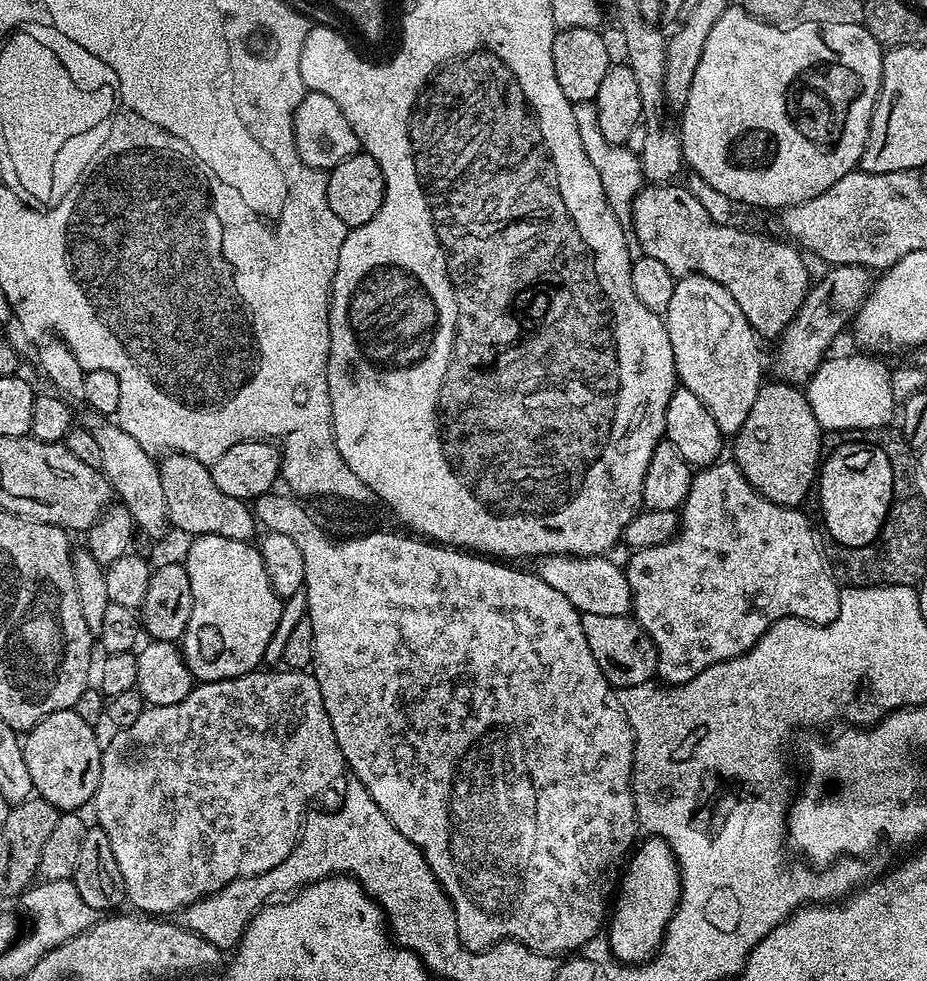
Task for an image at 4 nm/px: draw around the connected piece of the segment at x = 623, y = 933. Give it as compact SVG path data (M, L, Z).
M641 839L640 849L638 844L627 857L606 924L608 946L621 964L642 964L651 960L659 952L670 918L680 905L680 867L676 864L676 855L665 840L644 839L648 840Z

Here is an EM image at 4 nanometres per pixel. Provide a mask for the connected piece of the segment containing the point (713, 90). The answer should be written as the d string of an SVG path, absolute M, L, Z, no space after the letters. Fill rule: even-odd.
M729 6L722 14L722 18L714 22L714 30L710 30L706 38L706 47L702 50L698 71L694 74L694 83L690 85L690 98L686 98L682 109L684 117L680 120L678 135L685 165L689 169L692 167L691 171L695 175L701 176L714 190L724 194L737 205L753 204L756 208L783 210L830 190L830 186L834 186L838 178L857 171L862 150L866 146L876 99L880 93L884 53L885 49L872 37L870 30L864 27L863 23L858 25L805 24L798 29L782 30L752 16L742 7Z

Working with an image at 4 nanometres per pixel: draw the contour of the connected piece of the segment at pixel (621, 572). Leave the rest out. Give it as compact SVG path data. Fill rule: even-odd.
M542 556L535 561L534 571L546 582L554 586L558 594L563 594L581 614L610 614L627 616L632 611L632 591L628 573L614 561L602 556Z

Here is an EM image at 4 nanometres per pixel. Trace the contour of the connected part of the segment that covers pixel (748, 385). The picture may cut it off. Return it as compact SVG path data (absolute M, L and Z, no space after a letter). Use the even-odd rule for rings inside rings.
M693 274L677 279L666 323L670 346L674 350L677 381L710 410L714 422L718 422L718 430L725 437L735 437L750 415L750 406L754 406L762 383L761 341L750 322L746 322L746 314L738 310L738 302L734 302L718 282Z

